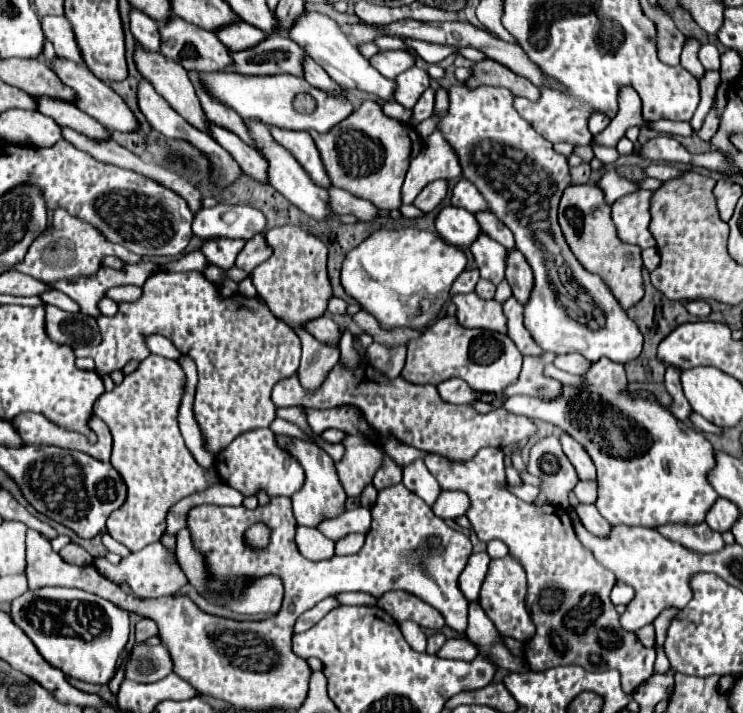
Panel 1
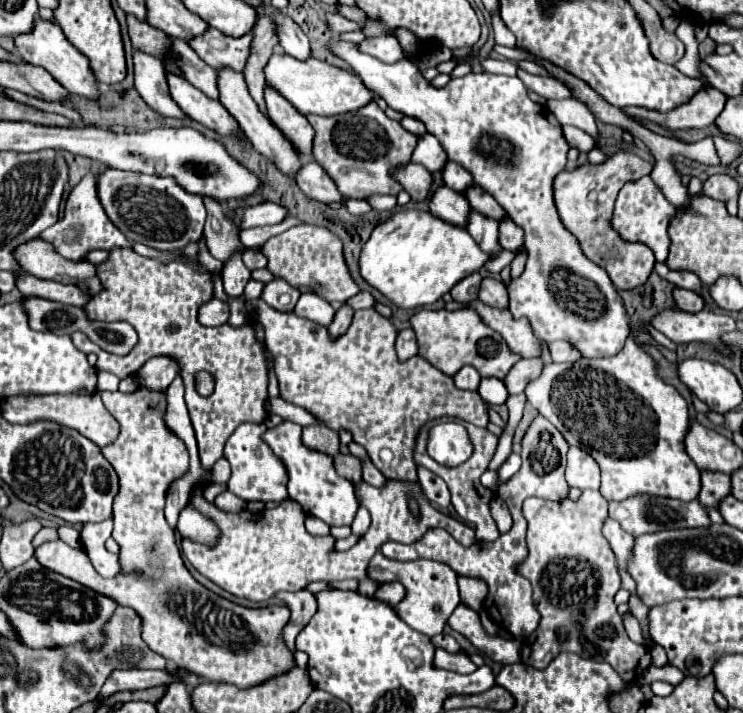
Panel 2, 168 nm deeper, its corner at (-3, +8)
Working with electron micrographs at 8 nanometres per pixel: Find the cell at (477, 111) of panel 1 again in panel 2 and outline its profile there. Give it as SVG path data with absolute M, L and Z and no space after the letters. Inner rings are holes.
M340 39L328 41L328 51L346 61L352 71L362 79L362 83L370 91L376 91L376 95L380 95L388 103L388 107L414 119L420 119L426 125L428 133L438 137L438 141L448 153L448 159L460 163L466 171L470 171L474 183L488 191L510 215L510 219L524 229L528 261L524 273L518 279L512 279L508 287L512 315L526 317L534 335L540 341L568 341L582 353L582 357L588 359L616 355L630 337L630 321L608 273L584 255L582 247L578 247L578 239L564 227L556 211L554 177L564 171L570 147L562 135L558 119L548 111L548 107L534 103L518 77L470 73L466 77L450 79L446 87L436 89L422 77L422 73L410 59L388 65L376 57L362 53L354 43Z

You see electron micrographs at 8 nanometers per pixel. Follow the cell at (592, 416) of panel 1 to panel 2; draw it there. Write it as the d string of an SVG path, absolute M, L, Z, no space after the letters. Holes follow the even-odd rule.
M628 339L624 349L616 357L604 359L580 359L576 363L550 363L542 375L530 381L524 389L526 401L544 415L570 445L590 453L602 469L600 493L606 501L624 501L634 495L670 497L680 501L694 501L702 489L700 471L686 455L682 443L690 429L688 405L680 393L658 379L656 365L634 339Z

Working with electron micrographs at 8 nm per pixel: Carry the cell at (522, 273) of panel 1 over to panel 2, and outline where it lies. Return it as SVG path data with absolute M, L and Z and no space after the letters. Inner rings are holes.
M512 219L500 223L500 245L508 251L520 251L524 247L524 231Z

